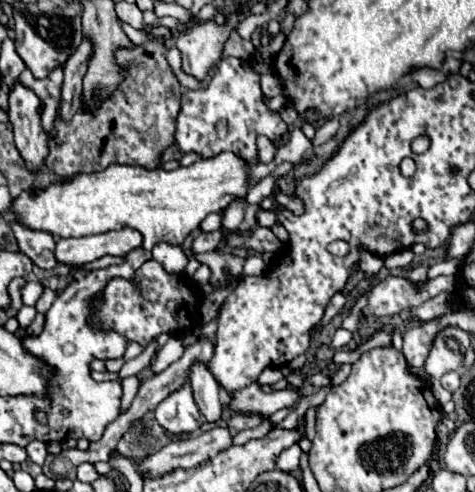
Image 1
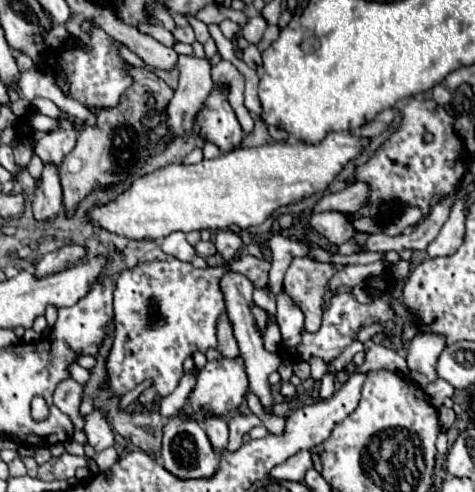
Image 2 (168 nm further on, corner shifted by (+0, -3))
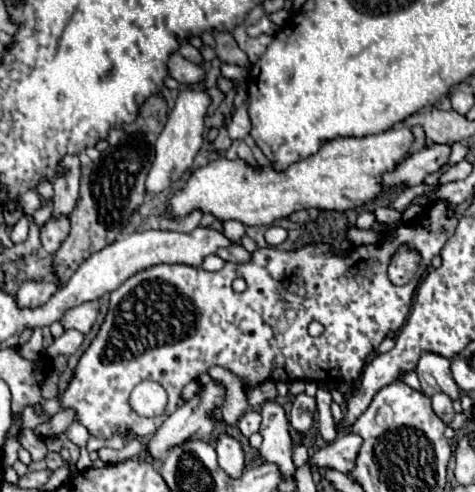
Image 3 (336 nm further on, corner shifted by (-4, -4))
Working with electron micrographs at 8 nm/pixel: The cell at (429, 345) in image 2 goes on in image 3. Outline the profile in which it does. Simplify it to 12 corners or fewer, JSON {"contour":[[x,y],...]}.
{"contour":[[423,352],[415,372],[423,394],[445,392],[453,400],[459,388],[449,360]]}

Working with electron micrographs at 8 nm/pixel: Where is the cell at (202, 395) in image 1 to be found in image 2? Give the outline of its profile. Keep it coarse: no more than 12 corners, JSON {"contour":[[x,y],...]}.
{"contour":[[221,417],[203,421],[217,453],[227,449],[229,431]]}

